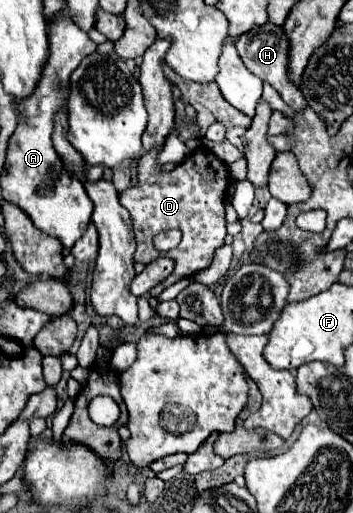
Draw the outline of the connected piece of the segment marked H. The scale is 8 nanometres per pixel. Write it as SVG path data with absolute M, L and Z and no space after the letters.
M267 22L261 28L253 28L251 32L245 32L245 36L241 36L235 46L241 60L247 64L247 68L263 82L269 82L293 110L305 108L307 102L301 96L301 88L293 84L293 80L289 80L289 38L285 36L283 26Z

